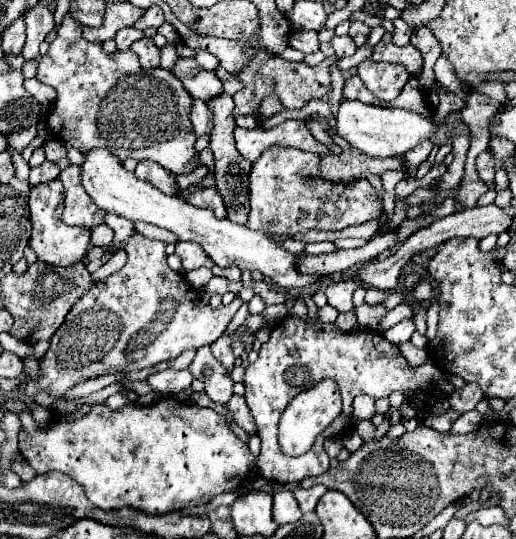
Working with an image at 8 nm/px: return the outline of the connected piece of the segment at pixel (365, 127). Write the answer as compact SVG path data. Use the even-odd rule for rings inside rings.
M342 101L340 109L330 123L330 131L346 139L352 147L360 149L362 153L370 157L402 157L408 149L414 149L422 139L432 139L434 145L444 145L450 143L452 137L448 133L448 127L442 125L436 129L432 119L426 119L418 113L410 113L404 109L390 109L390 107L376 107L376 105L366 105L360 101Z

